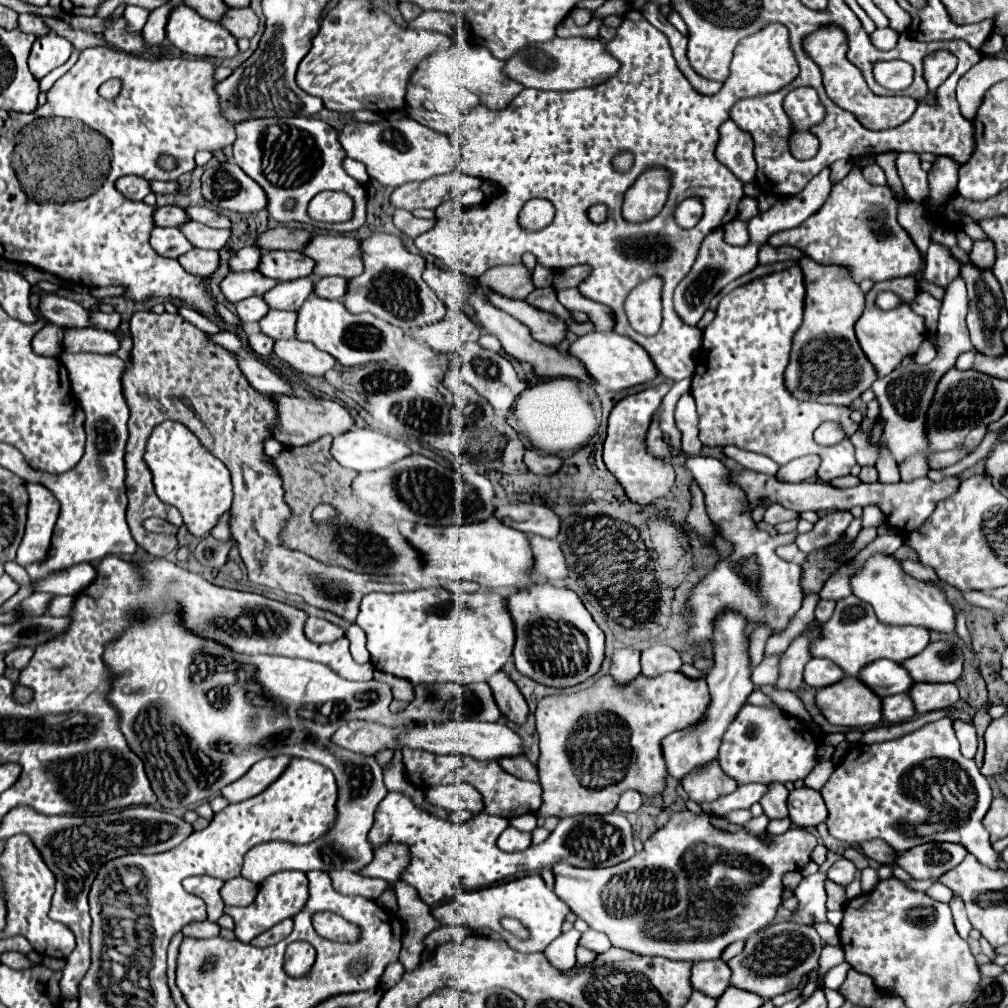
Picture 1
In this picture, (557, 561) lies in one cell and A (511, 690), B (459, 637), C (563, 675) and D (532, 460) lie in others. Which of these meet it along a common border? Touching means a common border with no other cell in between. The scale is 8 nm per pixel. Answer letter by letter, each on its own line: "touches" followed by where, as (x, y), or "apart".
A: apart
B: apart
C: touches (548, 581)
D: apart

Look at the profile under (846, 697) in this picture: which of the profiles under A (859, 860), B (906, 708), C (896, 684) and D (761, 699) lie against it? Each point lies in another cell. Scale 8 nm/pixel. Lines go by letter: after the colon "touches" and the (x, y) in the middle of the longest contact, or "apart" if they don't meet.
A: apart
B: touches (880, 711)
C: touches (869, 687)
D: apart

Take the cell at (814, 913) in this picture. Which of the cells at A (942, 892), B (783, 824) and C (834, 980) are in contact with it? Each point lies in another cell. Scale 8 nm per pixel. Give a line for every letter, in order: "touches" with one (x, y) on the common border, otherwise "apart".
A: apart
B: apart
C: apart

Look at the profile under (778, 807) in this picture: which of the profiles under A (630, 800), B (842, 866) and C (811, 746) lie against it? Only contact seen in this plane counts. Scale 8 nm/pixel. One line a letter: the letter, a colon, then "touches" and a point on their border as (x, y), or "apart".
A: apart
B: apart
C: touches (775, 782)

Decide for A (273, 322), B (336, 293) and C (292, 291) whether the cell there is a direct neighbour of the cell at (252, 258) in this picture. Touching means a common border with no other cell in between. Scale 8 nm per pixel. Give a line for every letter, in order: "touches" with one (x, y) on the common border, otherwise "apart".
A: apart
B: apart
C: apart

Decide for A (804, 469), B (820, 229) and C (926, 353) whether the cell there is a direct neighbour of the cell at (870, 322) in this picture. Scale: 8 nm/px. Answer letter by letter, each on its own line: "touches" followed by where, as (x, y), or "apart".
A: apart
B: touches (899, 277)
C: touches (919, 345)

